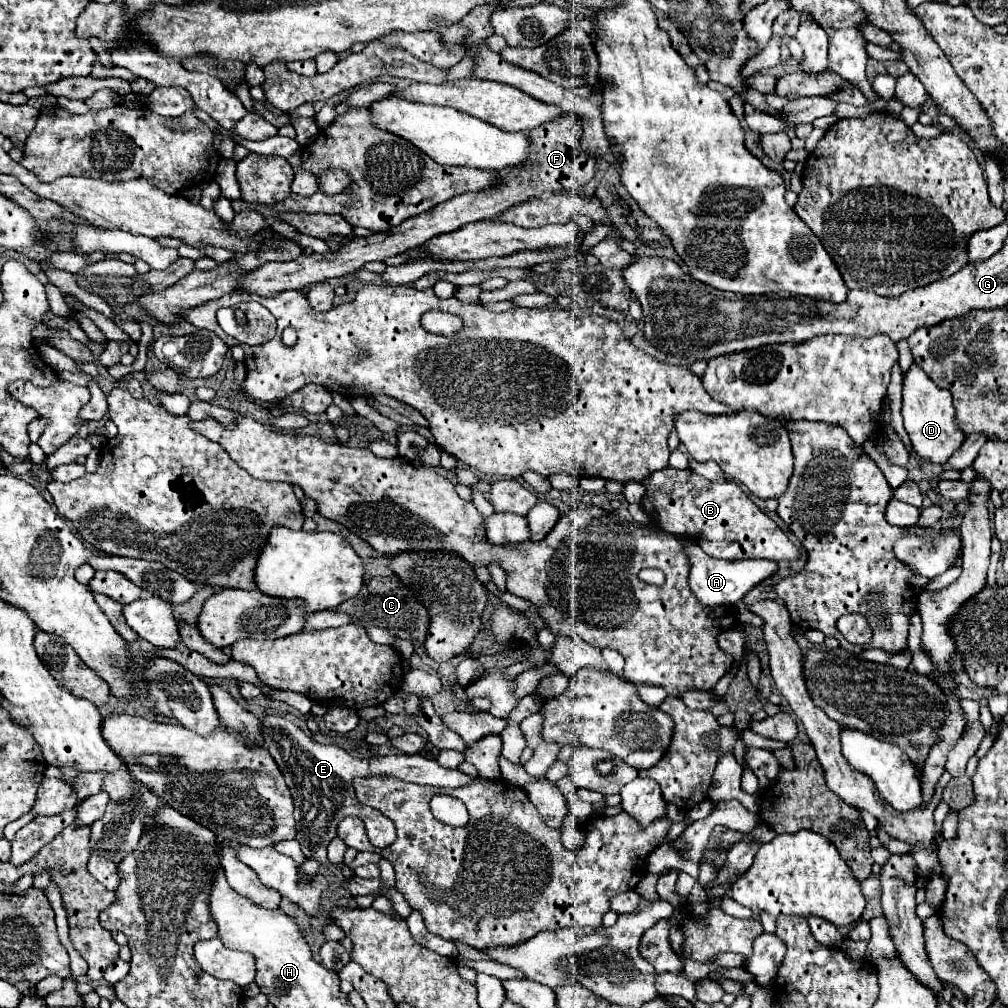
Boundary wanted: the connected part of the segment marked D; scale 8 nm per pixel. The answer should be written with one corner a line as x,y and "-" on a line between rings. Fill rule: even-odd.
911,364
911,368
903,374
903,418
905,418
905,430
913,442
913,450
929,462
945,464
949,456
963,444
965,434
955,426
955,412
951,404
949,390
941,390
927,378
927,374
917,366

